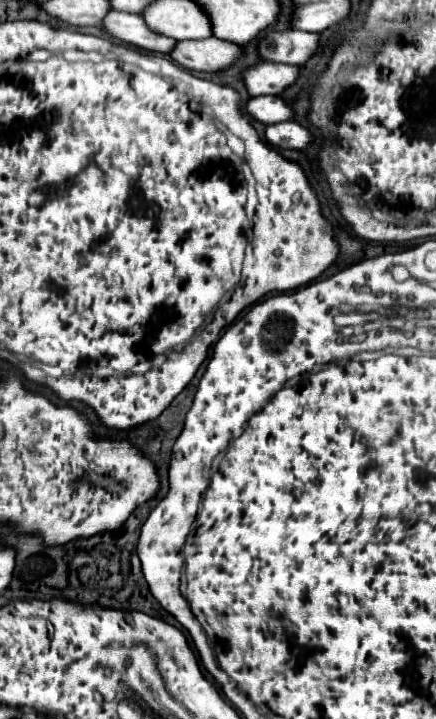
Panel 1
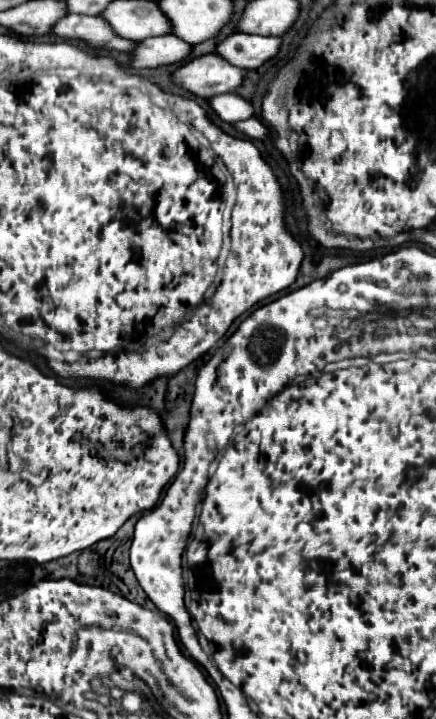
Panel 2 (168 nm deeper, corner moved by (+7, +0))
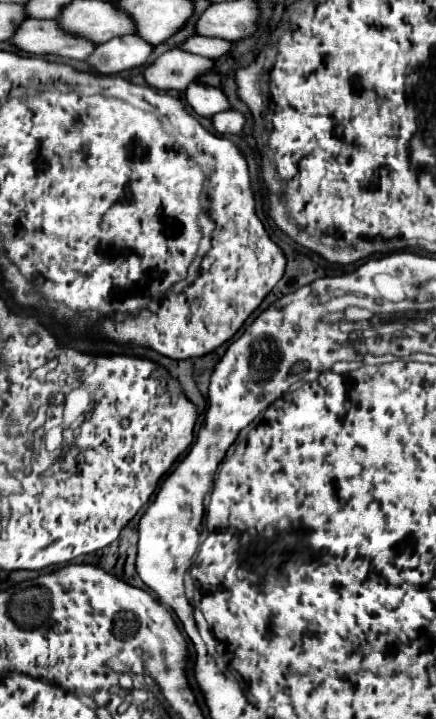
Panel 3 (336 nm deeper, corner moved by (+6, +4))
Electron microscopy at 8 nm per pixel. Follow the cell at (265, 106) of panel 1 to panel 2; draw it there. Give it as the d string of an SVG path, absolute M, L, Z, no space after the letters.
M234 92L210 98L210 106L226 122L242 122L242 120L248 120L254 116L252 102Z

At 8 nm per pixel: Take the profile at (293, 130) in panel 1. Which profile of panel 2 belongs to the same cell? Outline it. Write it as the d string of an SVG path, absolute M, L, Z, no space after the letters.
M248 118L248 120L244 120L244 122L236 122L234 126L236 126L236 130L238 130L238 132L246 134L248 138L266 140L266 138L270 136L268 126L264 126L264 124L262 124L260 120L256 120L256 118Z

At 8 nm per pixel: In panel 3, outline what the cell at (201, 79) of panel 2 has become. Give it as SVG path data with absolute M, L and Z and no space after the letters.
M169 50L161 54L143 72L145 82L157 90L185 90L199 74L213 66L209 58L185 54L181 50Z

